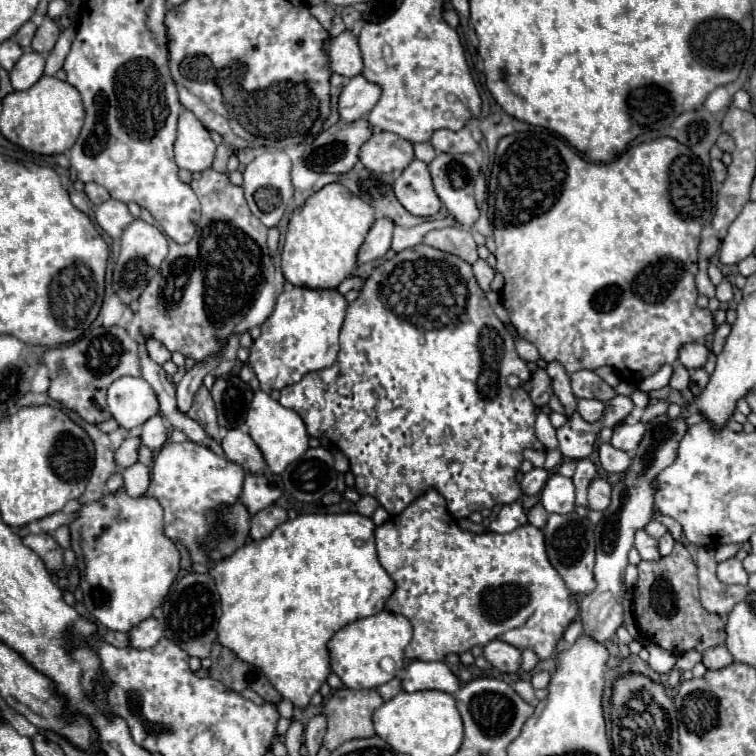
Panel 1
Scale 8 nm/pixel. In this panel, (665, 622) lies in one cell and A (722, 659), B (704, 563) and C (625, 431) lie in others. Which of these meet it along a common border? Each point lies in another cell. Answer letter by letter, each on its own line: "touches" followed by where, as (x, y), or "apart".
A: touches (712, 646)
B: touches (699, 592)
C: apart

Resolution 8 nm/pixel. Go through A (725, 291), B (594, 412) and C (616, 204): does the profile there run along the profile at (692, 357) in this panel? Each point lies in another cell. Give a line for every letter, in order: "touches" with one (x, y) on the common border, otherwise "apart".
A: apart
B: apart
C: touches (687, 343)

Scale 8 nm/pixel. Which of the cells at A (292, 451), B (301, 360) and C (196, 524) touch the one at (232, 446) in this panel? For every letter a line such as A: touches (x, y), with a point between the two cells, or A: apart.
A: touches (256, 445)
B: apart
C: touches (236, 463)

